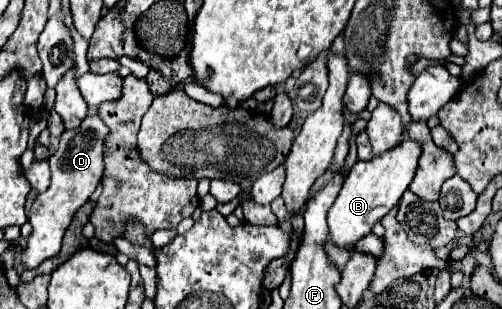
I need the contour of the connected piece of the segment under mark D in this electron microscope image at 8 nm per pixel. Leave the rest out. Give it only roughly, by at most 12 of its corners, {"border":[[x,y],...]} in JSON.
{"border":[[90,112],[48,158],[30,208],[26,268],[60,252],[104,174],[108,126]]}

